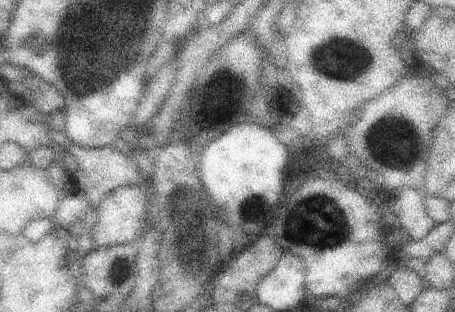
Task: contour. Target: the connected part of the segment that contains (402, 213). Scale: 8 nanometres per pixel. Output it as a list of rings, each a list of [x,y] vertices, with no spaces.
[[[402,189],[400,193],[392,195],[392,203],[396,209],[396,215],[400,219],[400,227],[406,229],[410,235],[410,241],[422,241],[438,223],[434,223],[432,217],[428,217],[424,207],[424,193],[418,189]]]

